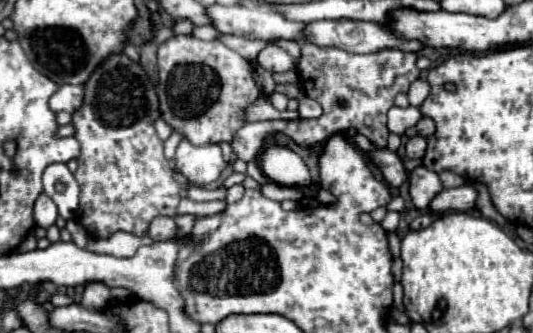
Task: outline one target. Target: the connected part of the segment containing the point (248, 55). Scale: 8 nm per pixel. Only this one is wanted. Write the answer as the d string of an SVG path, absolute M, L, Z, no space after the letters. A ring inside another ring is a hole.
M218 35L218 41L224 43L226 47L234 49L236 53L240 53L244 59L248 59L250 63L256 63L258 53L268 45L268 43L276 43L276 45L284 45L284 41L260 41L260 39L244 39L244 37L236 37L236 35Z

